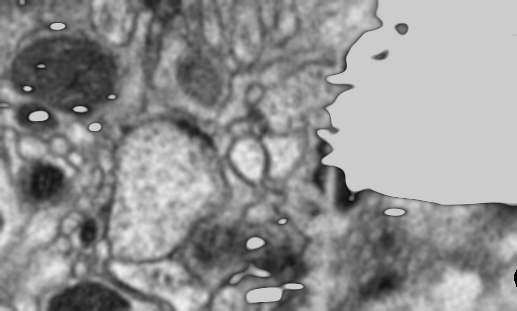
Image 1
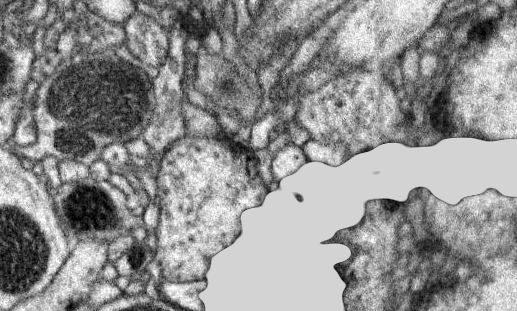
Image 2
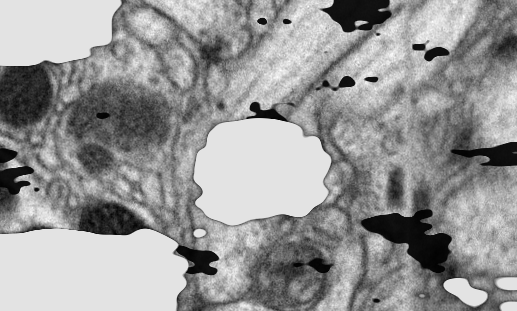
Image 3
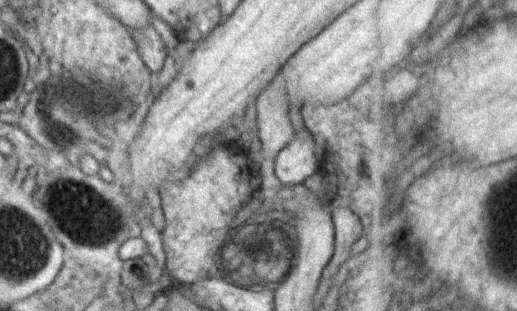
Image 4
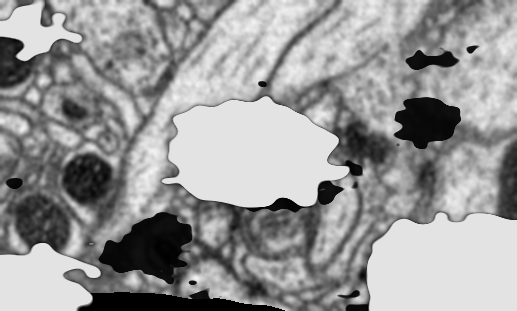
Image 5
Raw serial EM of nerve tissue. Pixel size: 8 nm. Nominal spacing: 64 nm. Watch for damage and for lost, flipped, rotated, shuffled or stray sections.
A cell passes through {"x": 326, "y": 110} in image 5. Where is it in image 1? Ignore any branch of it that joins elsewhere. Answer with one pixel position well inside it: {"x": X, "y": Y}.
{"x": 248, "y": 156}

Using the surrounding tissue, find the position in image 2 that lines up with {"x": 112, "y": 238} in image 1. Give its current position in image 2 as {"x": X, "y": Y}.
{"x": 162, "y": 259}

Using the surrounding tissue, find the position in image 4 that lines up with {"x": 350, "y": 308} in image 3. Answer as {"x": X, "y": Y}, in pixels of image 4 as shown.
{"x": 319, "y": 288}

